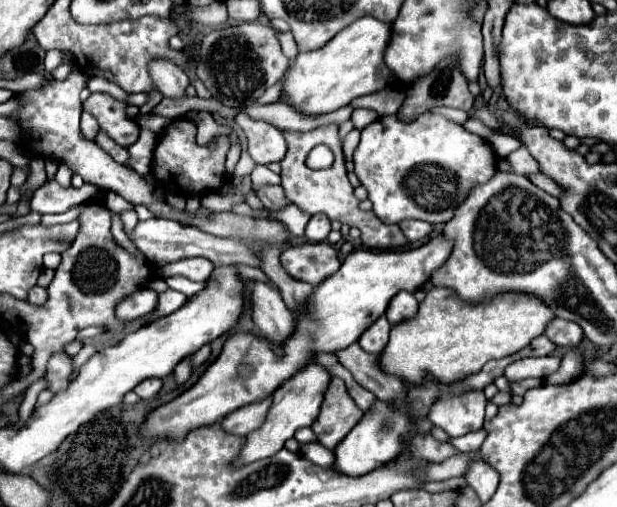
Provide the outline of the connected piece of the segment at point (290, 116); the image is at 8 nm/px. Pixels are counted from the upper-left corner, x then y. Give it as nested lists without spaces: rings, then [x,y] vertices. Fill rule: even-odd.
[[[274,102],[274,104],[266,104],[266,106],[252,104],[252,106],[238,106],[237,108],[240,112],[248,114],[250,118],[264,120],[264,122],[276,126],[276,128],[292,130],[292,132],[308,132],[308,130],[314,130],[318,126],[326,126],[326,124],[332,124],[332,122],[342,124],[354,112],[352,106],[344,106],[344,108],[328,112],[328,114],[308,116],[308,114],[292,108],[286,102]]]

